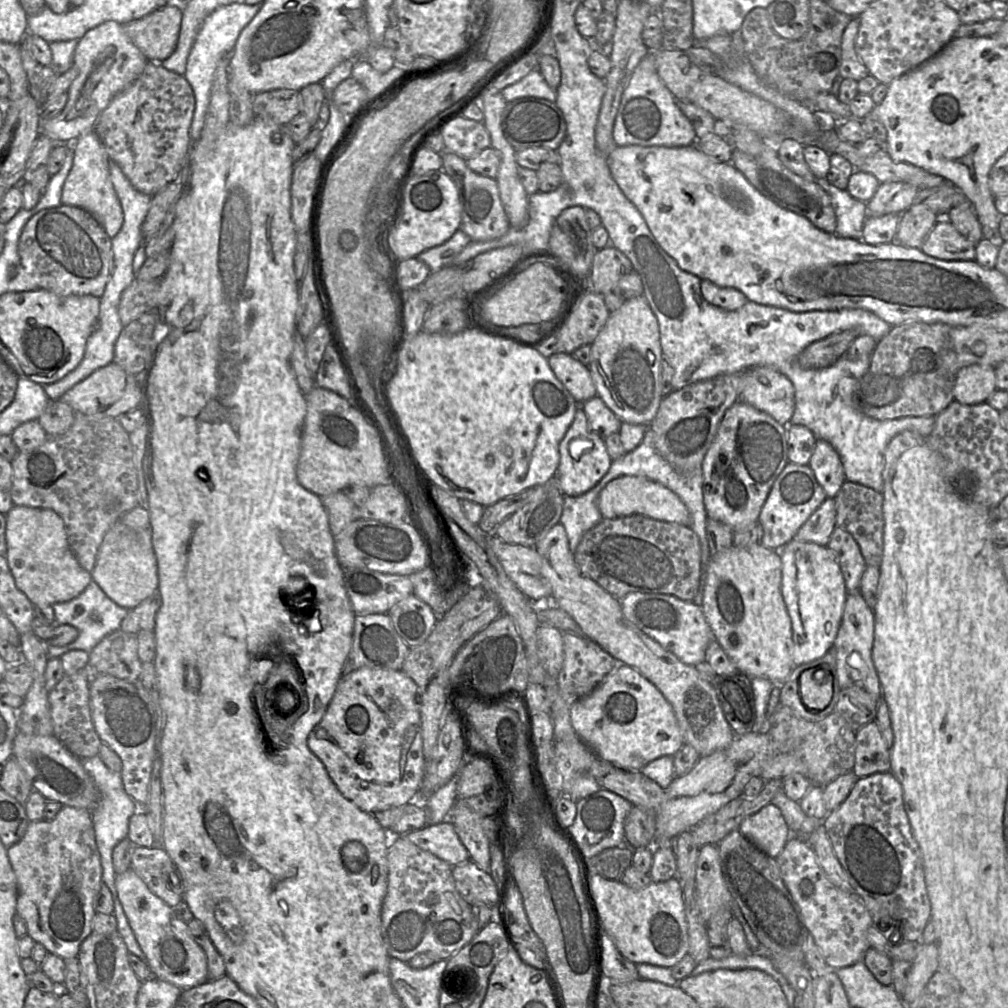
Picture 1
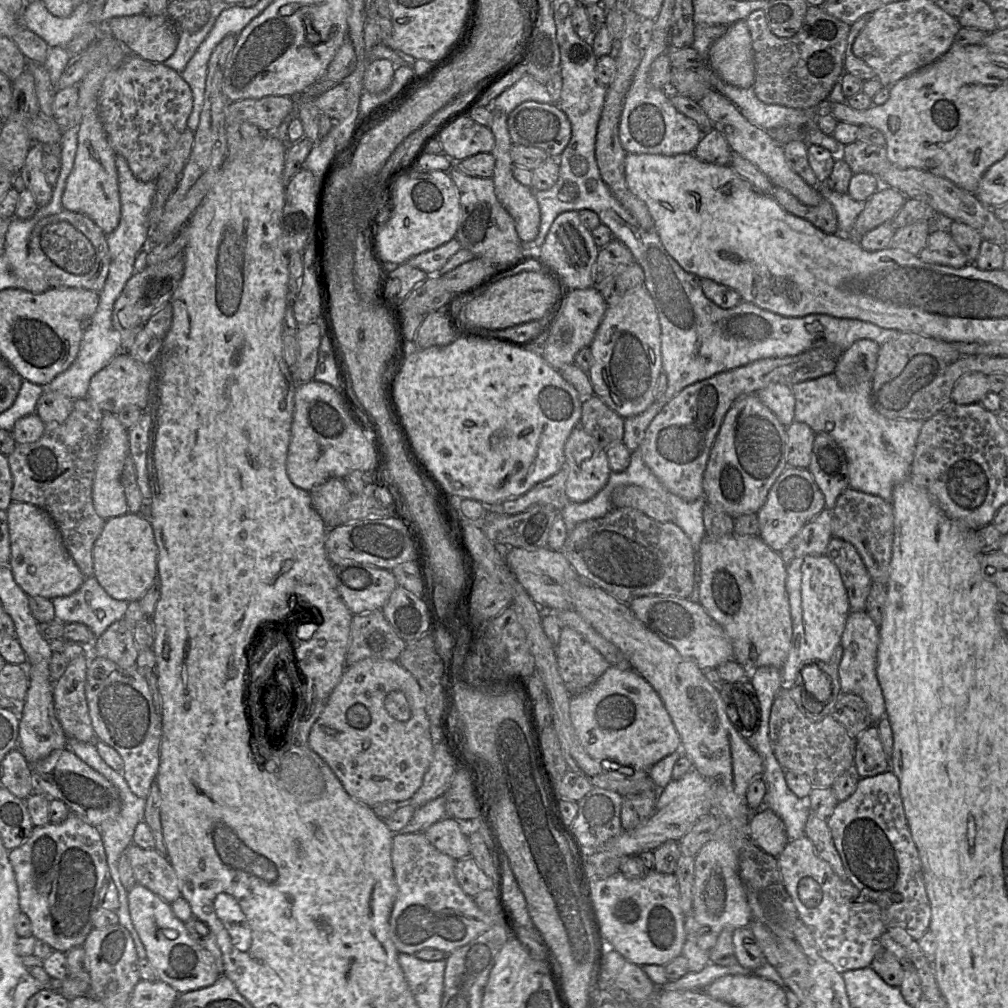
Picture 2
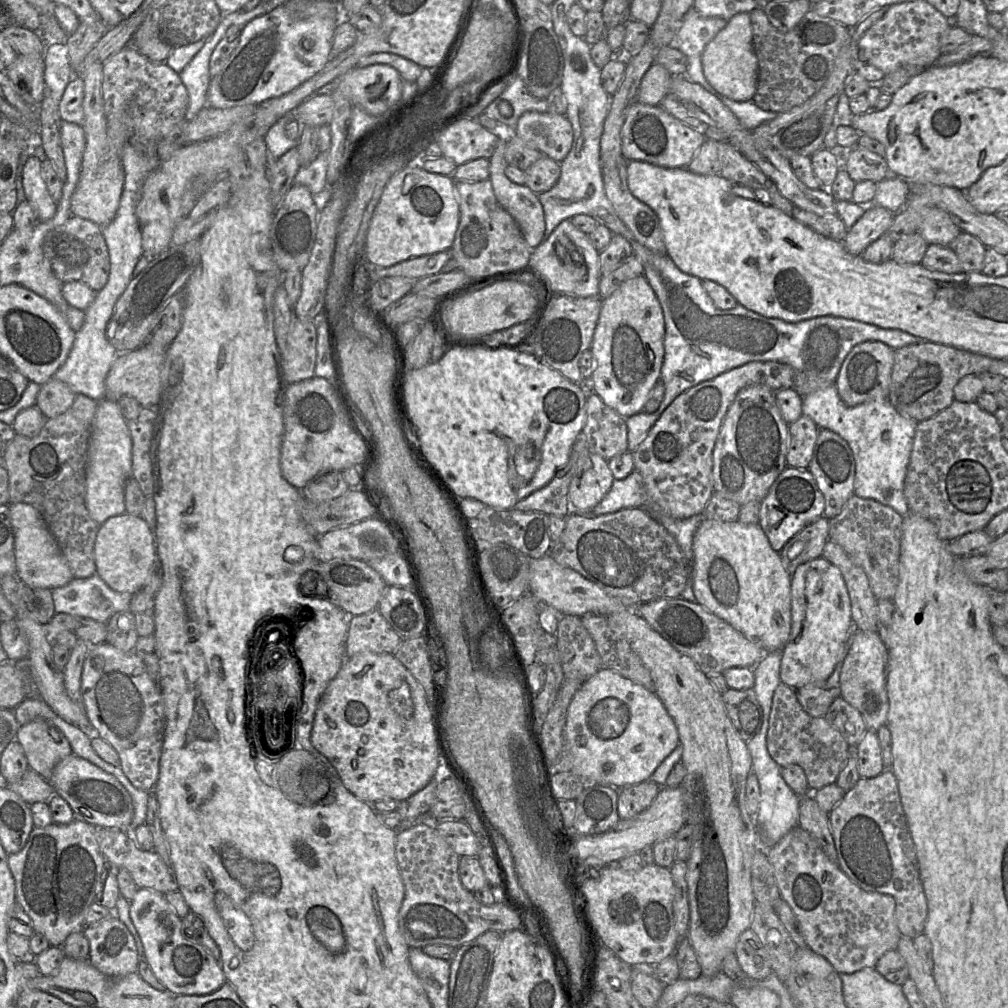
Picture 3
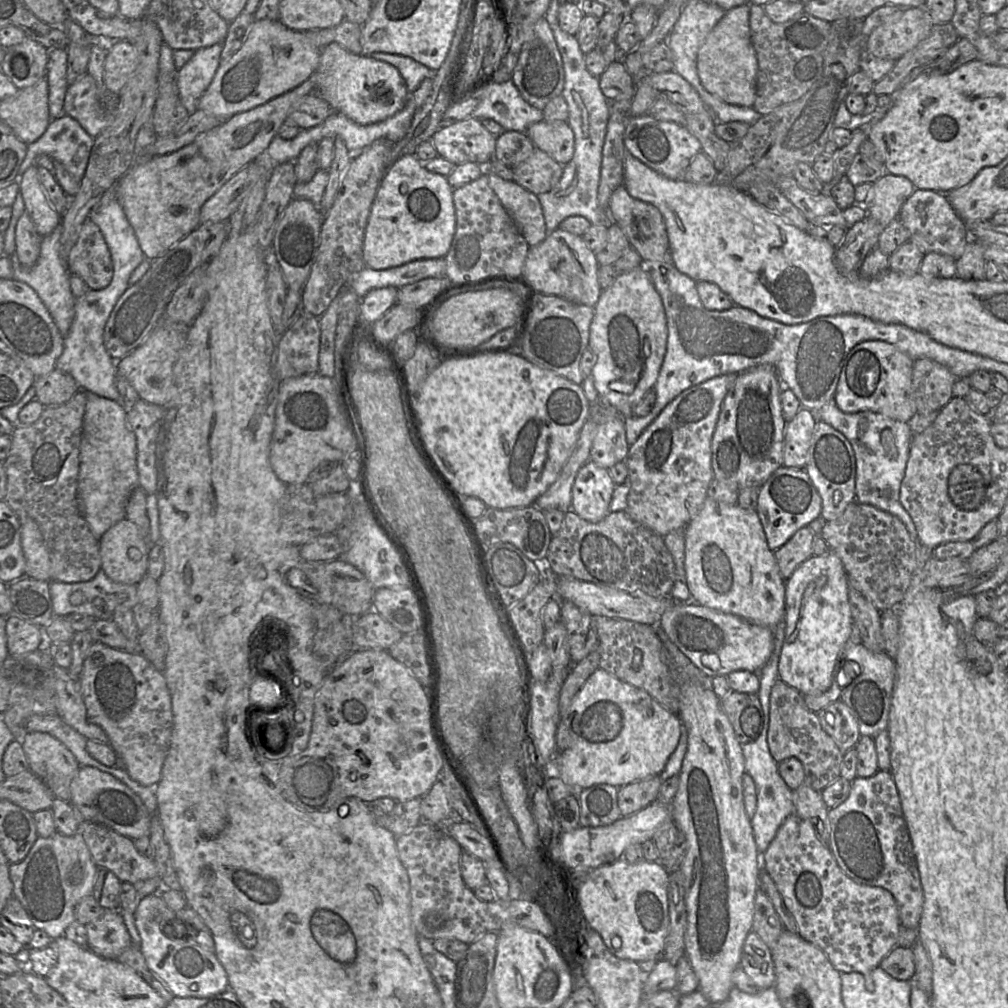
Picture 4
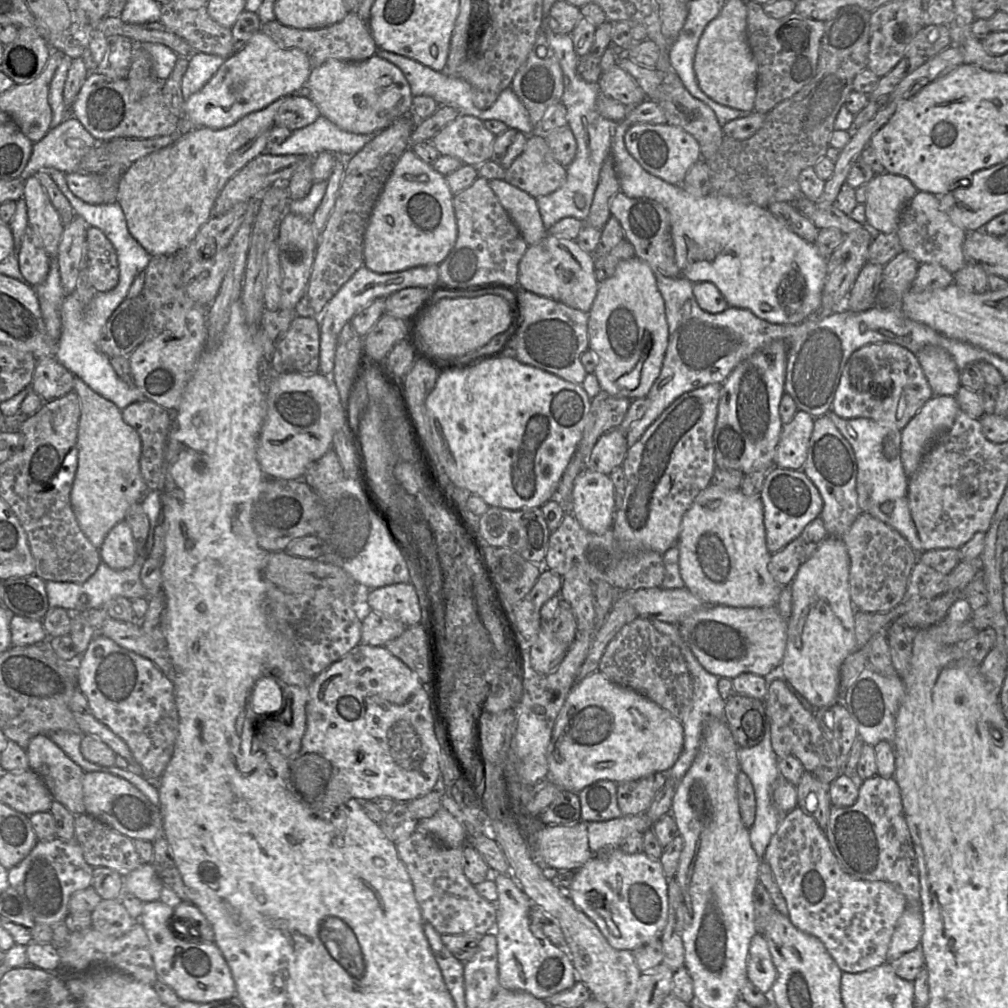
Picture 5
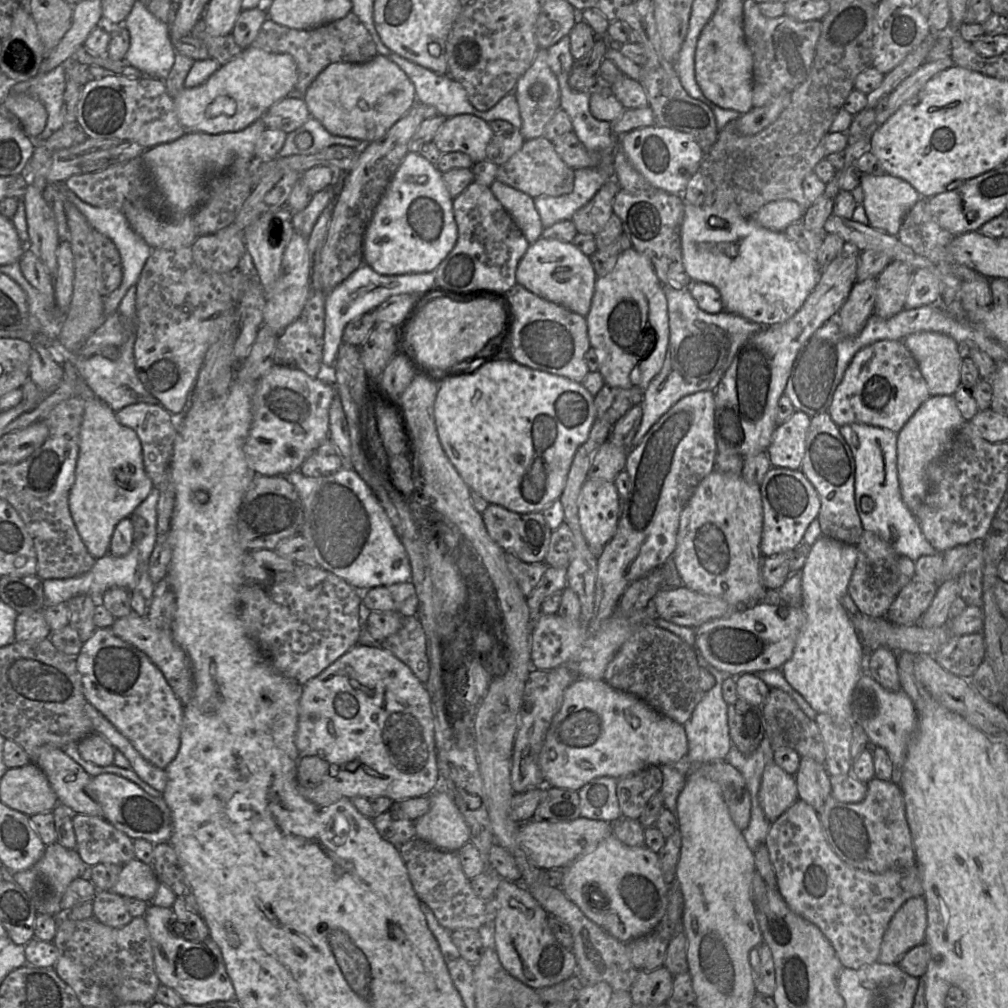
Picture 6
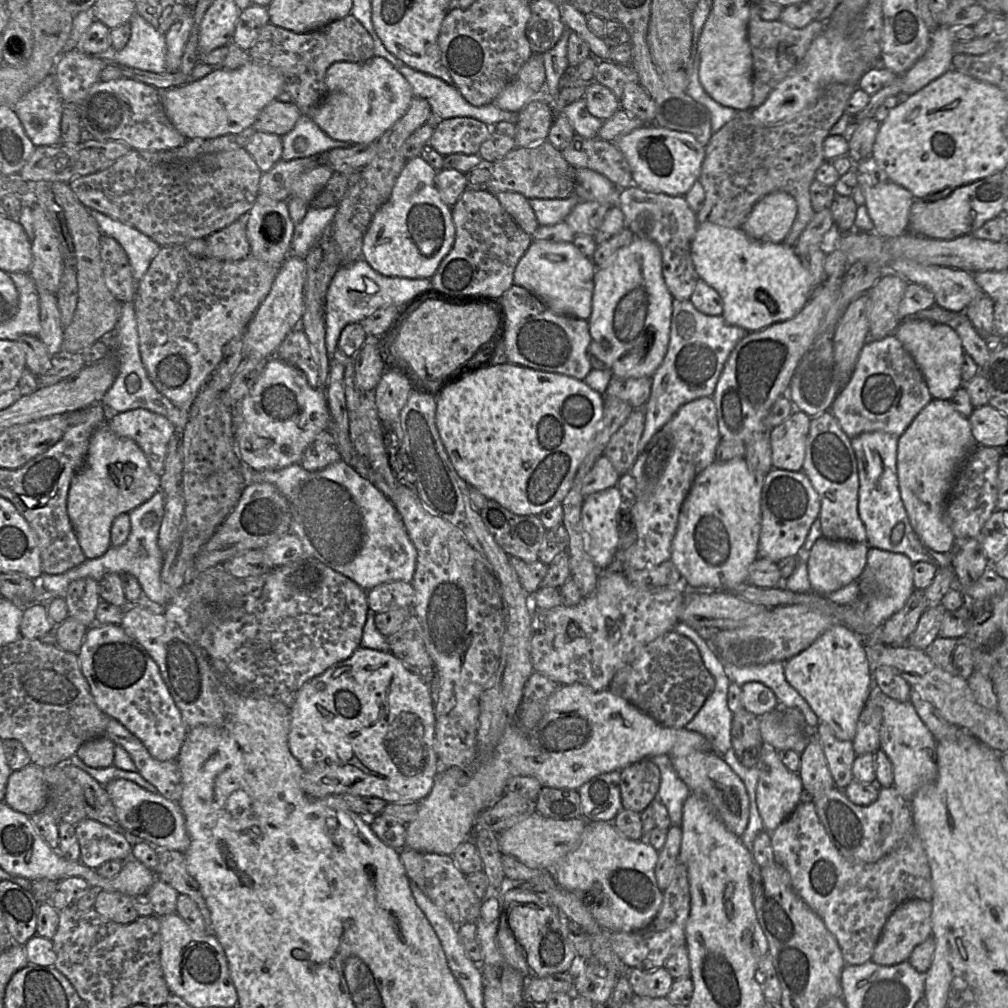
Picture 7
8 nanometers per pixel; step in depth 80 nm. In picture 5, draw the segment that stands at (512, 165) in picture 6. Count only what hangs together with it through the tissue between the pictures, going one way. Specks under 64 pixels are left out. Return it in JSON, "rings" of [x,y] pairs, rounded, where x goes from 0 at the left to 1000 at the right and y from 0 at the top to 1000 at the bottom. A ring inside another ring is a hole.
{"rings":[[[538,132],[525,134],[518,152],[502,168],[500,179],[528,195],[555,188],[562,179],[562,166],[549,155]]]}

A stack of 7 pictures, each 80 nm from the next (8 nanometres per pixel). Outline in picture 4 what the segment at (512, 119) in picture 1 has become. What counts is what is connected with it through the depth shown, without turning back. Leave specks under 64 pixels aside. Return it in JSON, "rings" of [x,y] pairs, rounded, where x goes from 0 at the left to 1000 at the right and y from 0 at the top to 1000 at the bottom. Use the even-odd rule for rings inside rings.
{"rings":[[[538,119],[522,130],[532,147],[543,152],[557,164],[563,163],[569,153],[569,131],[563,120]]]}

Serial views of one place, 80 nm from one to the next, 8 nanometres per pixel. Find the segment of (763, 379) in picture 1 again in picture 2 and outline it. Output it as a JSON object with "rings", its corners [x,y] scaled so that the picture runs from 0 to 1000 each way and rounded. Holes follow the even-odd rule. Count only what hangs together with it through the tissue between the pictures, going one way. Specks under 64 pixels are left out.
{"rings":[[[765,381],[752,388],[751,392],[777,423],[782,424],[788,419],[789,394],[783,382]]]}

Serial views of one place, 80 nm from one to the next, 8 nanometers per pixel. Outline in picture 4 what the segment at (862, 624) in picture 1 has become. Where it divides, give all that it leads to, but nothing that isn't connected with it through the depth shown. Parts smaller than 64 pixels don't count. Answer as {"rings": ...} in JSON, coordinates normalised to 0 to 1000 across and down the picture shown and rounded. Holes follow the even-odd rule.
{"rings":[[[855,638],[839,644],[835,656],[837,658],[834,664],[834,673],[837,679],[843,674],[837,665],[840,657],[844,656],[852,660],[852,669],[838,681],[833,694],[840,699],[850,715],[853,729],[867,732],[881,722],[884,692],[889,673],[888,657],[879,647],[865,647]]]}

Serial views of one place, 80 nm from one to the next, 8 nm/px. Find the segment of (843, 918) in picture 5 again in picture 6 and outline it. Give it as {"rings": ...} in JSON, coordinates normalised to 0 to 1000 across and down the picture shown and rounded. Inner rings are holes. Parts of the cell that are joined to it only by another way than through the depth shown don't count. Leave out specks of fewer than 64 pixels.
{"rings":[[[794,793],[765,817],[759,837],[779,895],[814,923],[837,960],[852,961],[869,954],[886,908],[901,892],[917,886],[909,851],[908,859],[875,866],[853,863],[835,854],[819,833],[813,807]]]}

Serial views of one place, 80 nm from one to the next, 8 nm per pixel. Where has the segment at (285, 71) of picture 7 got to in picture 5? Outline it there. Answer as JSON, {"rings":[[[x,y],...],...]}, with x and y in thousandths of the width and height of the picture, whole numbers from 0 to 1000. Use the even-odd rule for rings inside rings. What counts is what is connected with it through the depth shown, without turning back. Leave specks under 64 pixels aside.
{"rings":[[[345,12],[337,22],[317,29],[295,29],[282,26],[272,20],[260,24],[258,30],[280,48],[300,50],[307,58],[309,69],[326,59],[358,62],[372,55],[374,49],[363,22],[355,16],[354,12]]]}

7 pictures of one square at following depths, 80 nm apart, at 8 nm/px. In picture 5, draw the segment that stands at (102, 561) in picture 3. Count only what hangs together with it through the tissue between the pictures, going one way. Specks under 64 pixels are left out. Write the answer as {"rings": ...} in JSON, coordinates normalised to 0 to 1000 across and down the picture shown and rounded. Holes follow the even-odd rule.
{"rings":[[[125,516],[116,519],[105,531],[98,545],[100,556],[110,564],[130,563],[137,549],[129,521]]]}

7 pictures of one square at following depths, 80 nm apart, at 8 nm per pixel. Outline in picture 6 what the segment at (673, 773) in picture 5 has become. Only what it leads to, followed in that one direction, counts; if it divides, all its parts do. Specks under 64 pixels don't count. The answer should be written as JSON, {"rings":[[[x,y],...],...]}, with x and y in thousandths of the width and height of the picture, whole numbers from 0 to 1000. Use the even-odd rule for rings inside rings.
{"rings":[[[652,613],[650,619],[672,630],[686,641],[690,648],[692,659],[704,667],[710,675],[707,683],[697,690],[695,695],[689,701],[684,714],[678,718],[683,734],[683,746],[682,749],[675,754],[672,760],[676,761],[679,769],[683,769],[683,766],[691,758],[707,754],[718,754],[726,740],[721,710],[722,698],[718,695],[716,688],[716,679],[719,674],[724,672],[724,670],[711,665],[698,654],[694,645],[690,641],[688,623],[675,621],[657,613]]]}

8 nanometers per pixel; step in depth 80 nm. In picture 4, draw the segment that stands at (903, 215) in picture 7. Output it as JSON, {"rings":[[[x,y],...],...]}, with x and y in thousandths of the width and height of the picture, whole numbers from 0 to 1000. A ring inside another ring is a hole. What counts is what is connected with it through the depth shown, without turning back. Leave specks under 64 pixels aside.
{"rings":[[[877,173],[866,182],[861,201],[861,213],[876,225],[892,216],[897,200],[908,188],[906,182],[898,175]]]}

